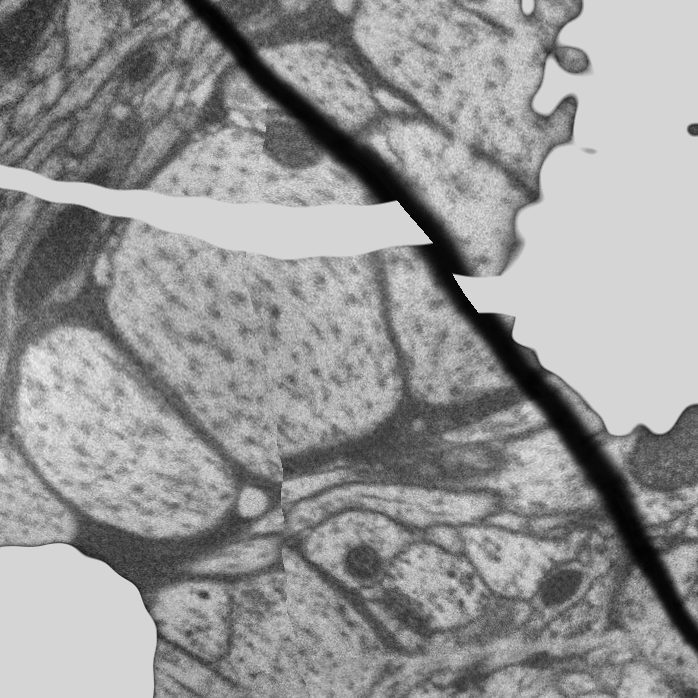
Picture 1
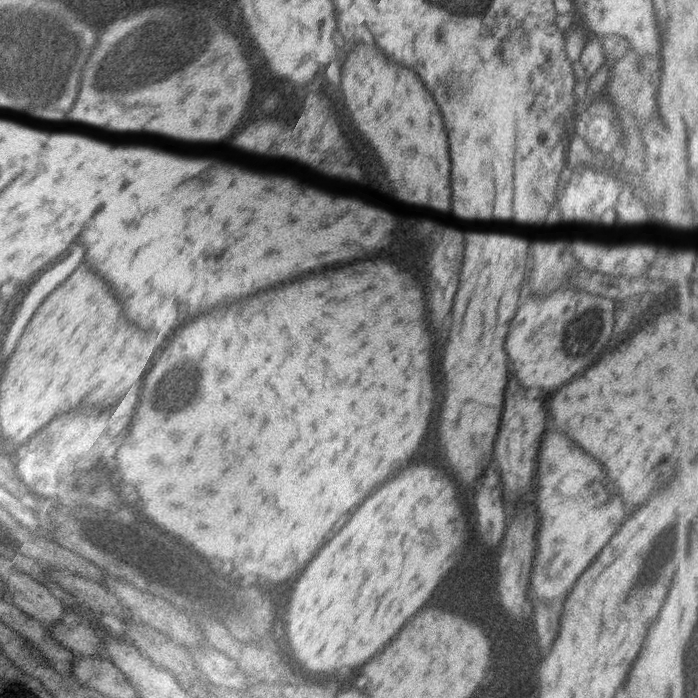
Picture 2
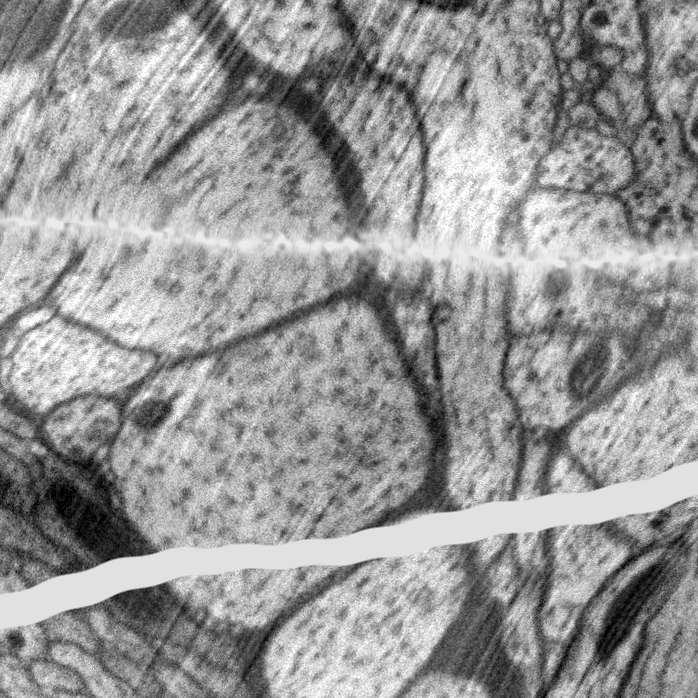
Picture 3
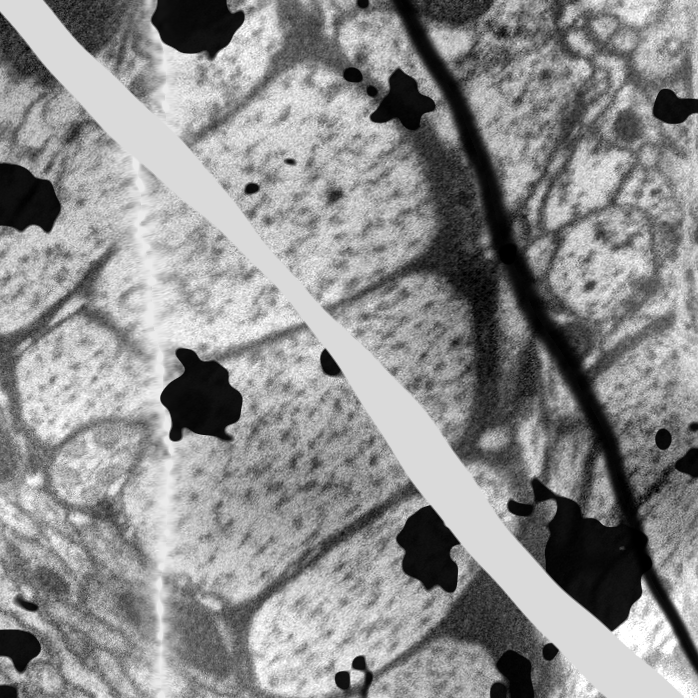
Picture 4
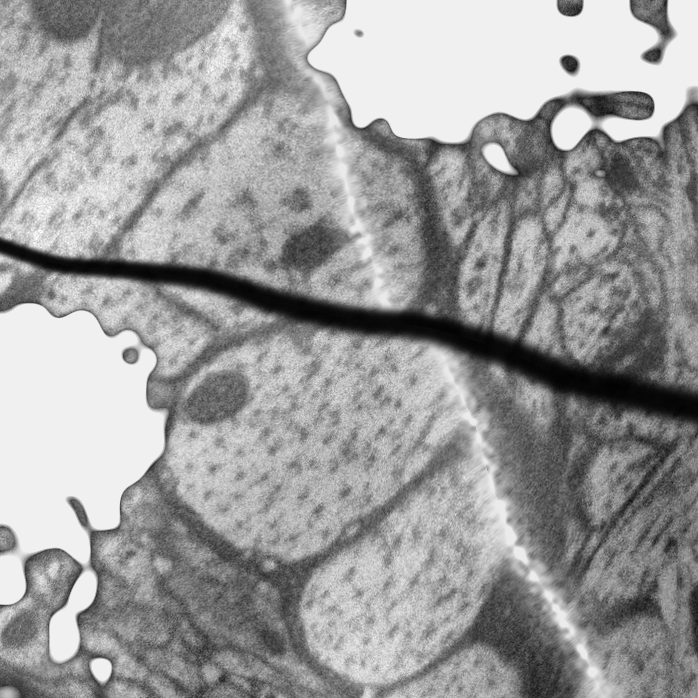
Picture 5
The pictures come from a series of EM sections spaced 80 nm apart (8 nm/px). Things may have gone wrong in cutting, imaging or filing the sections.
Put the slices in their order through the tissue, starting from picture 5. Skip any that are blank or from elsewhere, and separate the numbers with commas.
5, 1, 4, 2, 3

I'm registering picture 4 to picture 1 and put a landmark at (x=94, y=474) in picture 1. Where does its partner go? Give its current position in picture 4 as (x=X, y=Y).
(x=397, y=614)

